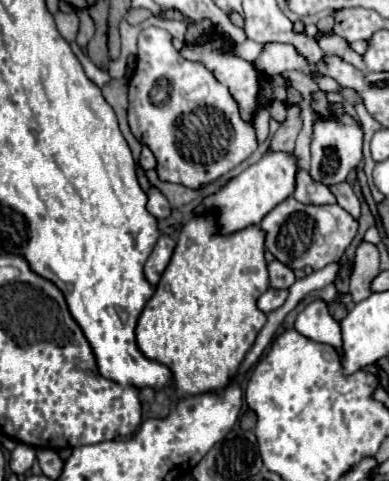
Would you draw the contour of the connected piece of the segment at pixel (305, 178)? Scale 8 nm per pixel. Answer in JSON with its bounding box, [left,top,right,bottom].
[293,170,337,204]

